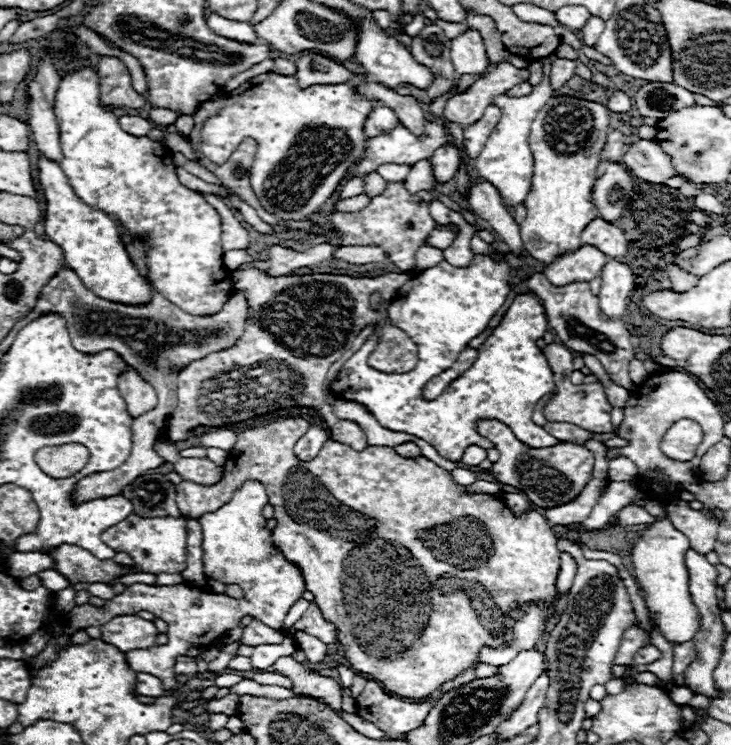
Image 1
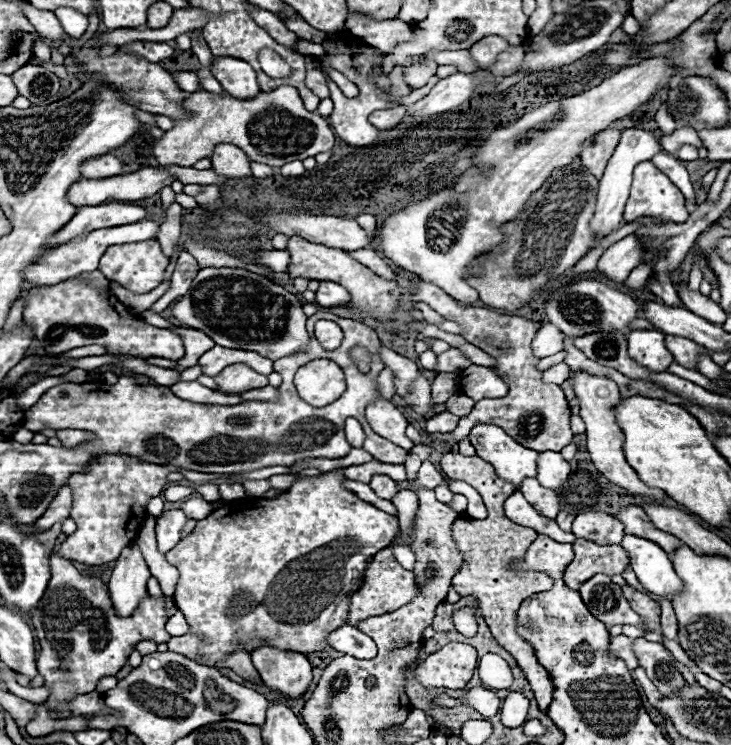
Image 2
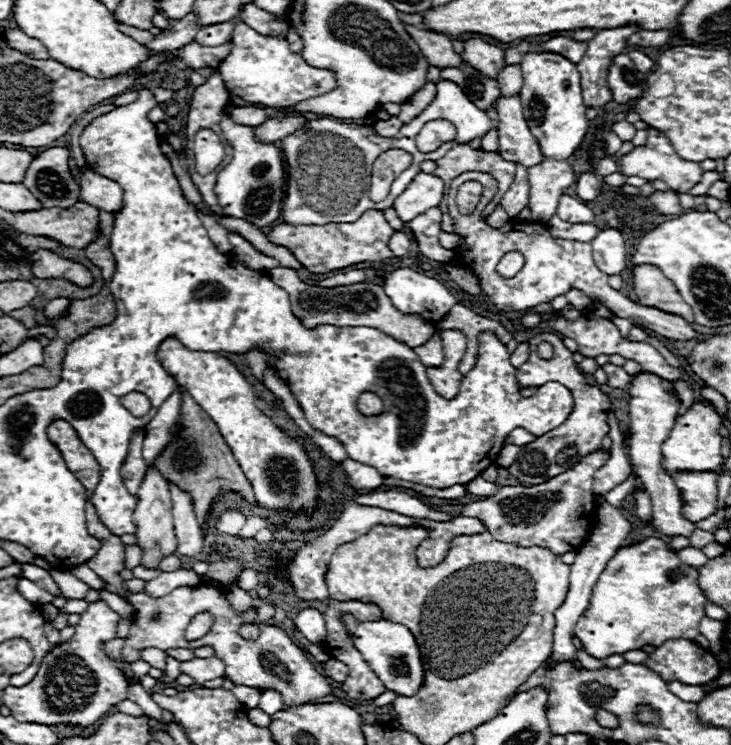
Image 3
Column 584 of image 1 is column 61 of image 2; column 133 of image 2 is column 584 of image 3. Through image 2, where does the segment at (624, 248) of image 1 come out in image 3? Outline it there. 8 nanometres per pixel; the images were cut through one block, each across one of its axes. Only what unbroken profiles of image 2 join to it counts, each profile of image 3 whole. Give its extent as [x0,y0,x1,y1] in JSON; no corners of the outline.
[556,196,594,224]

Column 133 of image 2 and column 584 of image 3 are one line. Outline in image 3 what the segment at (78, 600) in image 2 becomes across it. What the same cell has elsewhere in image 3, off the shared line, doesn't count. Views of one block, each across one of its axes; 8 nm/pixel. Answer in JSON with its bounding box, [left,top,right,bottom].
[576,538,706,658]

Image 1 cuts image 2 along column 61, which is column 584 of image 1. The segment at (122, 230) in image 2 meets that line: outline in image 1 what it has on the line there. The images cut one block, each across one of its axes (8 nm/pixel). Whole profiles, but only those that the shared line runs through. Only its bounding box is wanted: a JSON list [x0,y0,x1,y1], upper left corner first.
[544,246,610,286]

